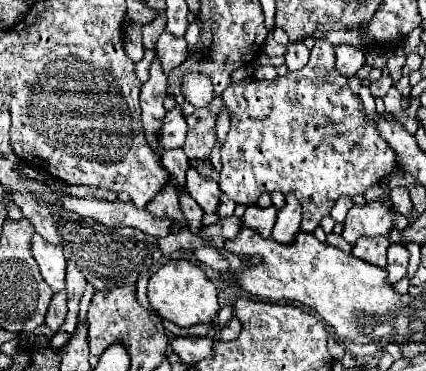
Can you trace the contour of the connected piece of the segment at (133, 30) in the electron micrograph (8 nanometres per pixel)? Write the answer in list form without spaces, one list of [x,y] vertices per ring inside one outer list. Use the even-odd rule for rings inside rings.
[[[132,23],[126,29],[126,51],[128,57],[138,63],[144,57],[144,47],[142,47],[142,25],[140,23]]]

